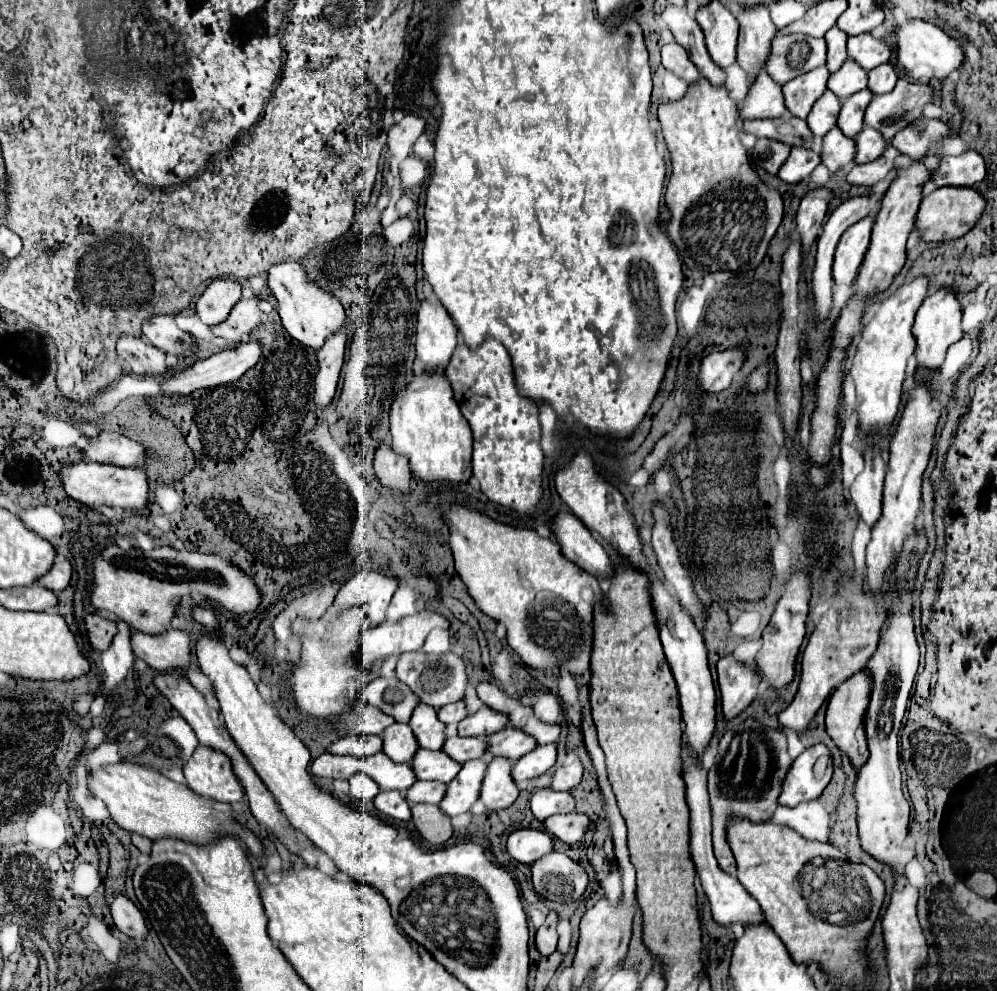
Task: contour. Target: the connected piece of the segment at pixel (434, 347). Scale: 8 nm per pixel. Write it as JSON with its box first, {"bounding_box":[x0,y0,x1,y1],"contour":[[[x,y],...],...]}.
{"bounding_box":[417,300,457,370],"contour":[[[423,300],[417,310],[417,358],[425,368],[445,370],[457,346],[455,322],[437,300]]]}

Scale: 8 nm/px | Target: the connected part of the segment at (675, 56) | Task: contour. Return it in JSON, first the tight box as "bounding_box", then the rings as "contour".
{"bounding_box":[661,42,701,84],"contour":[[[671,42],[671,44],[663,46],[661,58],[663,58],[663,66],[669,72],[673,72],[675,76],[683,78],[687,84],[695,84],[701,78],[699,70],[695,68],[695,64],[689,60],[687,52],[677,42]]]}

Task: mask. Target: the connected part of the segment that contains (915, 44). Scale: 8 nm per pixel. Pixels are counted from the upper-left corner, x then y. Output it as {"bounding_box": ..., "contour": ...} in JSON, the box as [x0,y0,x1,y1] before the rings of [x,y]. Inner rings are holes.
{"bounding_box":[895,18,963,80],"contour":[[[909,18],[905,24],[895,28],[895,44],[897,44],[897,62],[905,68],[907,76],[913,80],[921,78],[945,78],[953,70],[959,70],[963,64],[961,44],[947,36],[939,26],[927,24],[919,18]]]}

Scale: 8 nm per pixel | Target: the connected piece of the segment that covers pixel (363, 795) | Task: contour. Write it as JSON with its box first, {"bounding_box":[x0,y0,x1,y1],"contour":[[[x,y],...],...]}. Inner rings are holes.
{"bounding_box":[349,772,379,800],"contour":[[[365,772],[351,776],[349,784],[351,784],[351,796],[357,800],[373,800],[379,794],[379,786]]]}

